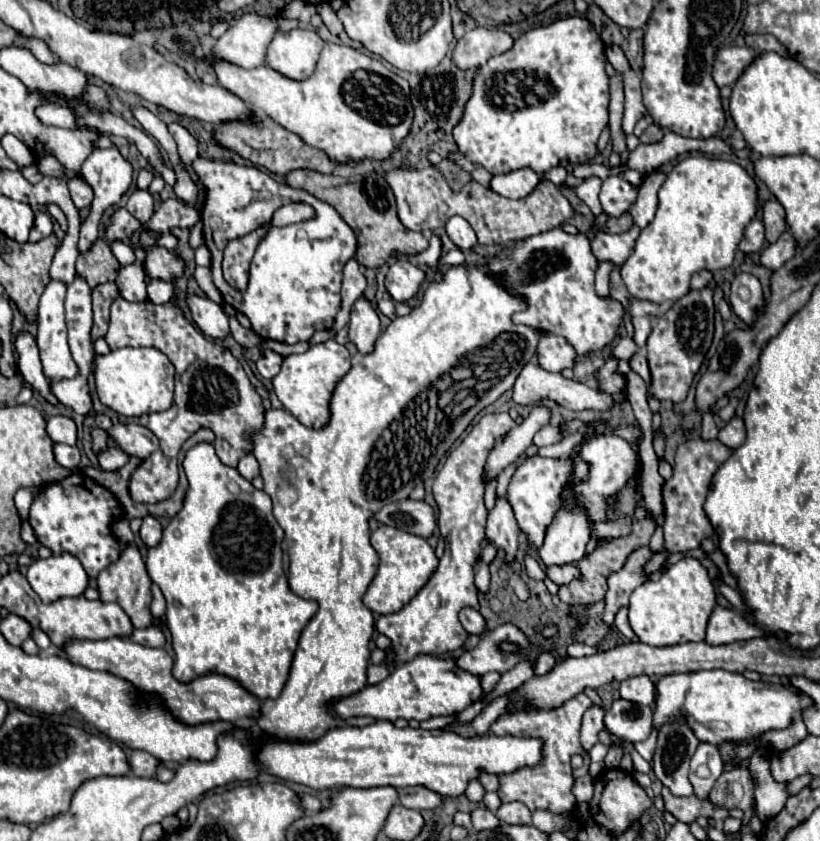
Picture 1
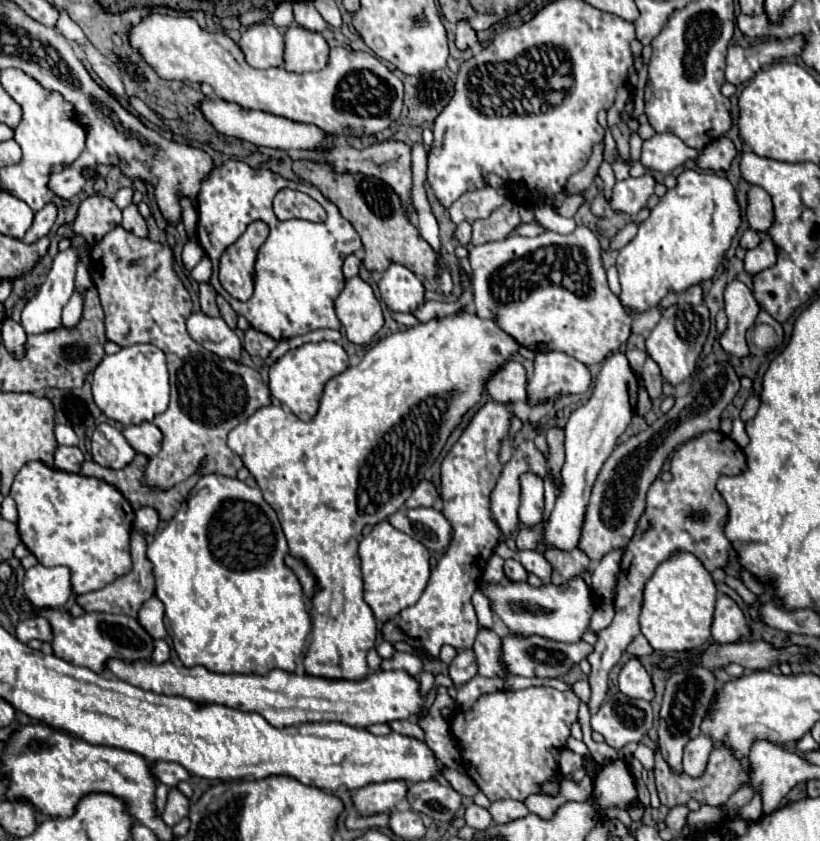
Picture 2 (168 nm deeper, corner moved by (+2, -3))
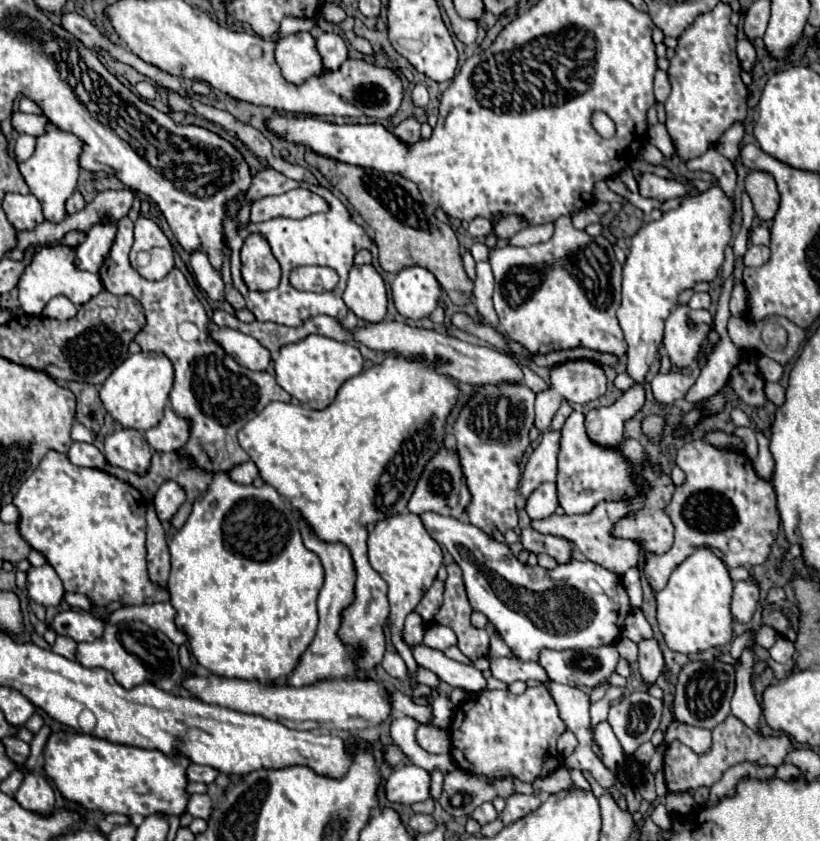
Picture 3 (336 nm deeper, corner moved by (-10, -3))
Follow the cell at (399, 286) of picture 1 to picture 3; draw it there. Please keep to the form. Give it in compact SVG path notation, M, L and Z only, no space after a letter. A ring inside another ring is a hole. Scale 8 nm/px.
M406 267L392 281L392 297L398 313L408 319L428 317L440 297L436 277L424 267Z

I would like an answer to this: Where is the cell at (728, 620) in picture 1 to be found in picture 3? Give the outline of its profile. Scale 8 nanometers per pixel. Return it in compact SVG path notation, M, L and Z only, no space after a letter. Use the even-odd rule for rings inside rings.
M750 581L734 583L732 595L732 615L738 623L748 623L758 605L758 587Z

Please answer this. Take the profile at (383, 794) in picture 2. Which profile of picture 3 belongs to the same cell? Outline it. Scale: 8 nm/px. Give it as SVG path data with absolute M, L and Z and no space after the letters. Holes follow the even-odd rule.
M402 765L394 769L386 781L386 799L390 803L404 803L412 805L424 801L428 797L430 787L430 773L416 765Z

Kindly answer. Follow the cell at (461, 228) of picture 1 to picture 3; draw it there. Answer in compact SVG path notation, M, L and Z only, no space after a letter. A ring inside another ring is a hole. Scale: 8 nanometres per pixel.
M476 217L472 223L470 223L470 235L472 237L486 237L490 231L492 231L492 223L488 221L488 219L484 219L484 217Z

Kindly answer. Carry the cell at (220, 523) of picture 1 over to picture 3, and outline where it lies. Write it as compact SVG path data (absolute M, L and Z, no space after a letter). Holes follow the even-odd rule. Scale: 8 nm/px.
M216 473L208 491L200 499L194 501L194 507L192 507L192 513L190 513L188 521L172 537L172 541L168 543L168 549L170 549L170 555L172 555L172 571L170 571L170 579L168 579L168 593L170 593L170 605L176 609L176 619L174 621L186 633L188 643L190 643L190 651L196 657L196 661L200 665L204 665L208 671L212 671L214 675L228 677L228 679L236 677L236 679L256 679L256 681L278 681L278 679L290 677L292 671L296 669L302 653L308 649L308 645L312 643L312 639L316 635L316 625L318 625L316 597L318 597L318 591L320 591L322 581L324 581L324 569L320 565L320 559L304 547L296 513L288 505L288 501L282 499L282 495L270 485L264 485L264 487L258 489L254 485L240 485L240 483L232 481L226 473Z

